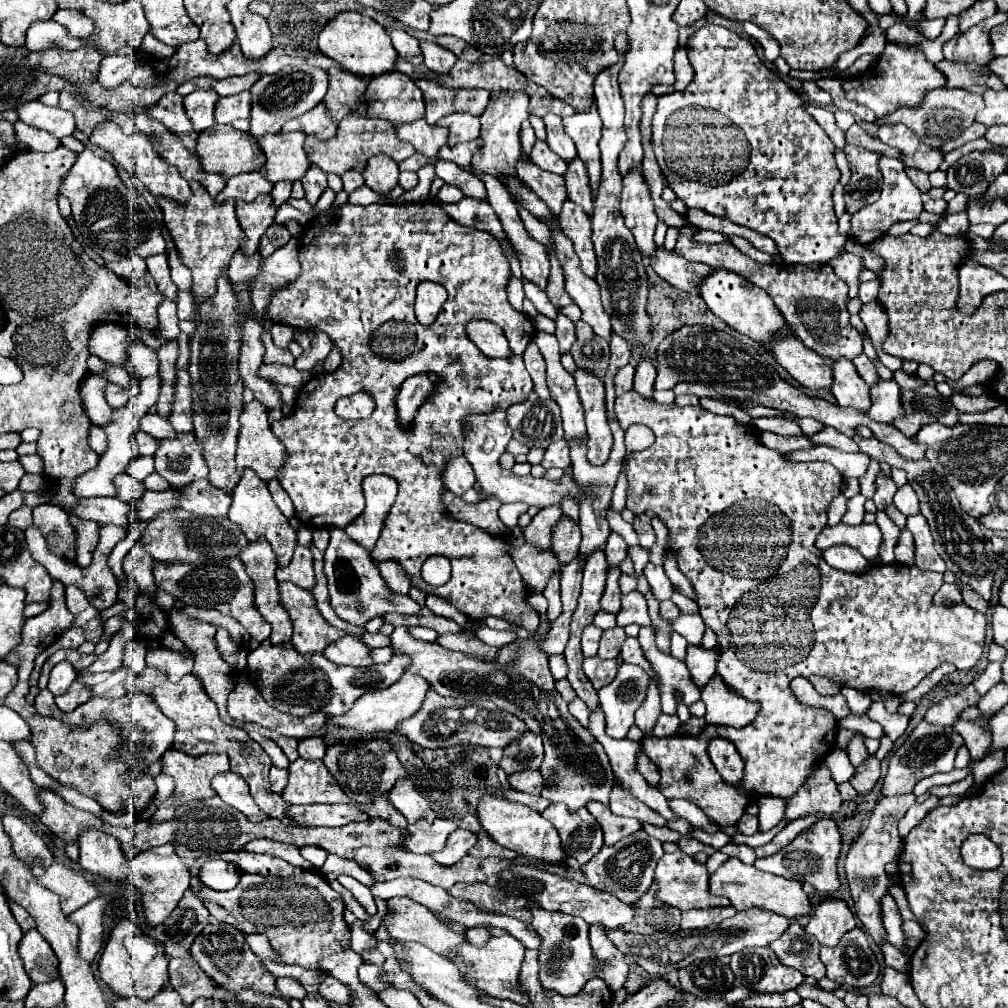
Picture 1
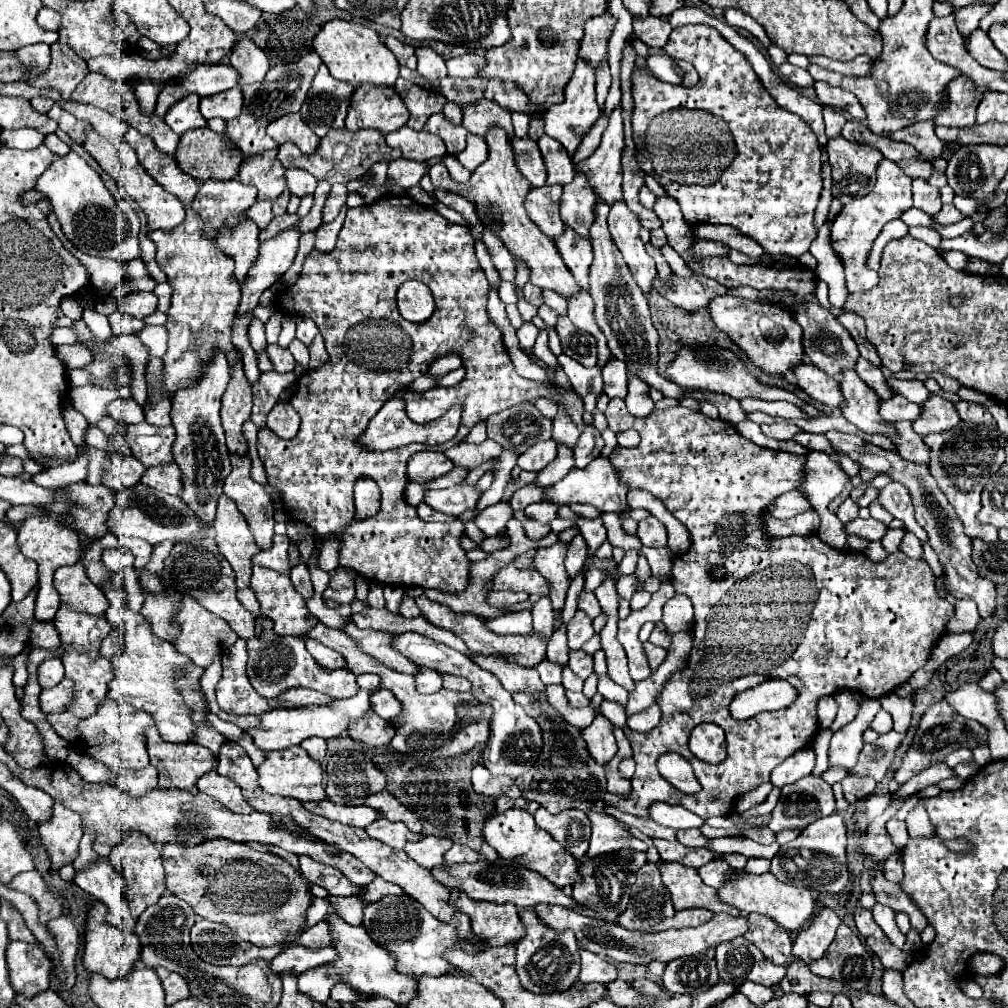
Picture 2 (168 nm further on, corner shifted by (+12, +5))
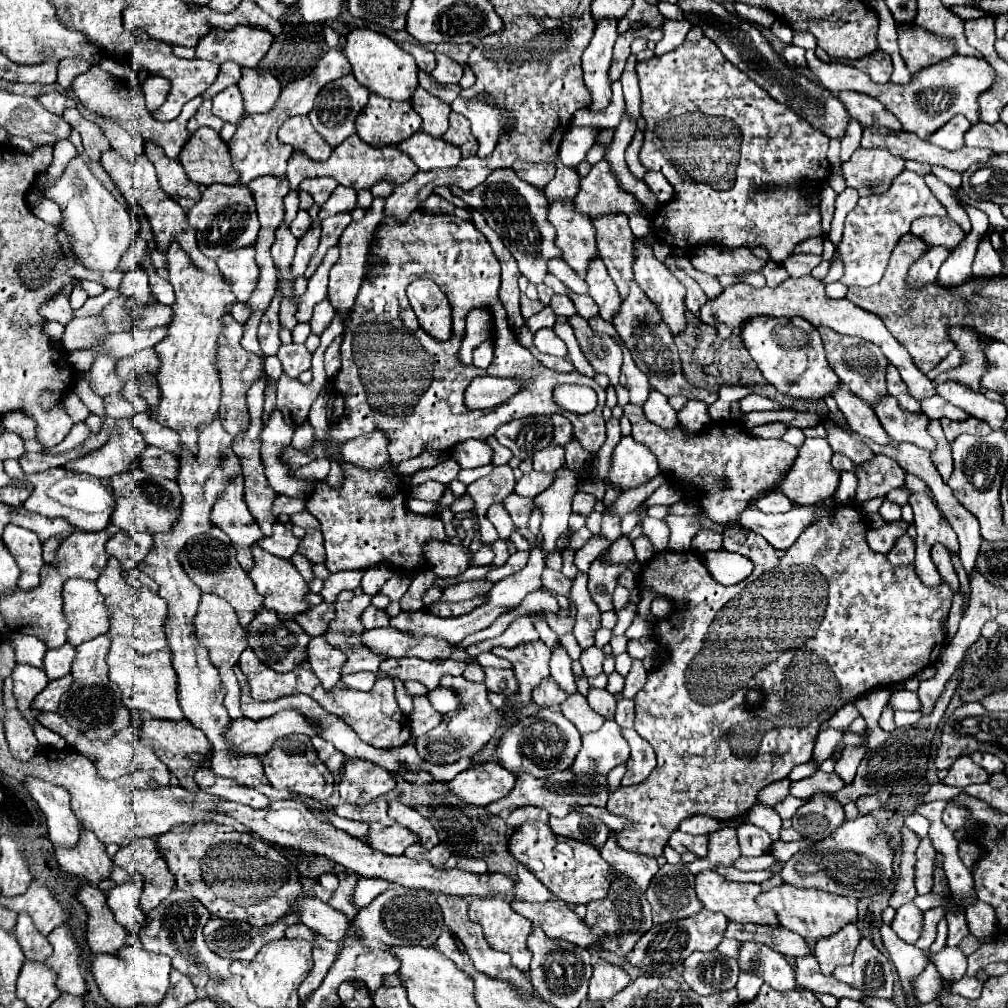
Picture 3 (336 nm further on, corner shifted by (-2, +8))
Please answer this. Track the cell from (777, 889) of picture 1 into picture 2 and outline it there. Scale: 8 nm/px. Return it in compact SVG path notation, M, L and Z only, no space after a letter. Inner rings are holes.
M761 874L761 876L739 876L735 882L725 884L719 890L719 898L727 904L739 908L743 914L763 914L771 920L775 920L779 926L783 926L787 932L799 932L815 914L817 898L807 888L797 888L791 884L779 882L773 874Z

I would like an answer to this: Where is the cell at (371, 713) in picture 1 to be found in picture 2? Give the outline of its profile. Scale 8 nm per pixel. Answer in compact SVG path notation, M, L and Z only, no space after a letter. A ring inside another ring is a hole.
M359 690L357 696L347 698L347 700L335 700L335 704L331 706L299 706L299 708L275 708L271 712L265 712L261 716L261 724L257 728L247 728L245 732L249 732L249 736L253 738L253 744L263 750L283 750L289 746L297 746L301 744L305 738L311 736L319 736L319 738L335 738L341 732L347 730L349 722L355 718L363 718L367 714L367 710L371 710L369 704L369 696L365 692Z

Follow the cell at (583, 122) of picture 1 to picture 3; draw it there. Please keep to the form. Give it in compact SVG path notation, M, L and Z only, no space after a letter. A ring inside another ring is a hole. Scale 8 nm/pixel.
M603 19L597 23L595 35L583 53L585 85L591 93L591 105L587 109L591 111L601 111L611 101L609 65L615 39L617 39L617 23L611 19Z

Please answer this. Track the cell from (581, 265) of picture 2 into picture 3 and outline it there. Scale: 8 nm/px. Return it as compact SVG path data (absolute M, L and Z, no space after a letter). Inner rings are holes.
M599 257L591 259L591 263L587 265L585 283L589 285L589 295L595 299L595 303L601 309L601 317L611 321L611 315L615 315L615 311L619 309L621 297L613 279L607 273L607 267Z

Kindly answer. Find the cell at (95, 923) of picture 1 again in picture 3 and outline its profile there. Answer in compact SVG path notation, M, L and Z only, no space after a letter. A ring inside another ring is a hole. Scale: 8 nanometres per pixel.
M67 923L55 927L47 935L53 945L53 953L45 959L45 963L57 973L57 987L61 993L85 993L85 979L79 969L79 949L73 937L73 931Z

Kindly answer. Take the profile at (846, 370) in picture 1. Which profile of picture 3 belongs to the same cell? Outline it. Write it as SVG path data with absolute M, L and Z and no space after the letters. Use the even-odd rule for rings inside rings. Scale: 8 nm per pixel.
M883 395L873 405L873 411L879 417L881 427L887 431L887 435L893 441L915 443L915 445L929 449L929 451L935 447L935 441L927 435L929 419L925 415L905 411L893 395Z

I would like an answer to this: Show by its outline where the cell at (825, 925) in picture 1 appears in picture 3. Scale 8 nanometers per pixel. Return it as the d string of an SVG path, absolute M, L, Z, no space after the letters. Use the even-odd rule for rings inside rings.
M849 923L841 931L837 931L835 935L819 939L813 949L813 955L817 957L821 971L825 975L829 975L829 973L833 973L835 967L851 963L853 951L859 943L859 937L861 937L859 929Z

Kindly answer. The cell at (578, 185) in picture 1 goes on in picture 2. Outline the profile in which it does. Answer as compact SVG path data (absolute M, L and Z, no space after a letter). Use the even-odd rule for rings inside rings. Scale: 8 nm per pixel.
M577 174L573 182L563 186L563 196L561 196L563 224L589 240L589 226L593 224L593 218L595 218L593 214L595 204L597 204L597 198L593 190L589 190L585 176Z

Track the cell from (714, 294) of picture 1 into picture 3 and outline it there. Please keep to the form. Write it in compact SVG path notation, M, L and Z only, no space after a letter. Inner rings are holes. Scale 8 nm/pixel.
M755 315L743 323L741 339L761 369L763 377L785 395L805 401L823 399L825 395L831 395L831 391L839 385L839 377L831 371L825 359L819 331L809 323L793 323L789 317Z

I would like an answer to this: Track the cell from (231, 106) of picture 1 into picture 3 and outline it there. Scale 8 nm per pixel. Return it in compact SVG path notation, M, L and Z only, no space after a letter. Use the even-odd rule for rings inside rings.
M227 87L227 91L221 91L213 97L213 113L229 123L239 123L245 115L245 103L239 87Z

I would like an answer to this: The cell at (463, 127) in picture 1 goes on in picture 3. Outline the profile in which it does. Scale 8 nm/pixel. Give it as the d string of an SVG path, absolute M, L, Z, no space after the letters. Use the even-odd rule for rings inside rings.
M451 113L449 115L449 129L447 129L447 133L443 137L447 141L455 143L461 149L463 157L471 157L471 155L477 153L479 143L477 143L477 139L471 133L469 121L463 115L459 115L459 113Z

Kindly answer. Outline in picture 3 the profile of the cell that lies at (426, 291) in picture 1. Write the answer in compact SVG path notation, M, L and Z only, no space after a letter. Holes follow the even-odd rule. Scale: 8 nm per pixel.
M417 279L407 287L407 297L419 319L419 325L439 341L449 339L451 309L443 291L431 279Z

